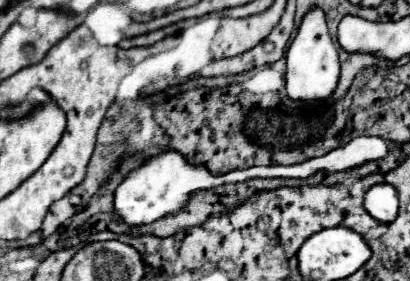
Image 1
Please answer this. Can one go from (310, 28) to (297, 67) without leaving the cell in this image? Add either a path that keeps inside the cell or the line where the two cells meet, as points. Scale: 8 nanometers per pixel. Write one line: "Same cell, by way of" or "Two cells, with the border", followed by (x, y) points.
Same cell, by way of (301, 48)

